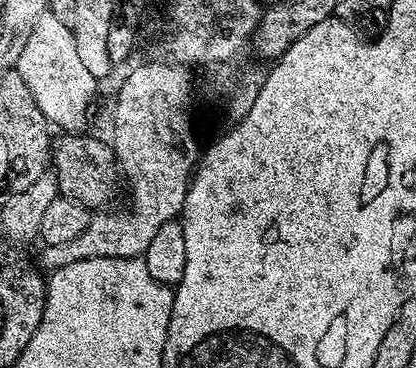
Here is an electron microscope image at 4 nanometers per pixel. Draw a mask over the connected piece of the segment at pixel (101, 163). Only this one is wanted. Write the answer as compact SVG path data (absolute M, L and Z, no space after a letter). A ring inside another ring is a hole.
M69 131L61 138L54 140L51 145L51 169L57 175L57 186L60 196L69 197L72 201L78 201L90 211L100 210L113 197L117 189L117 177L119 181L119 166L117 156L113 153L112 144L100 141L97 137L80 137L82 134L77 131Z

